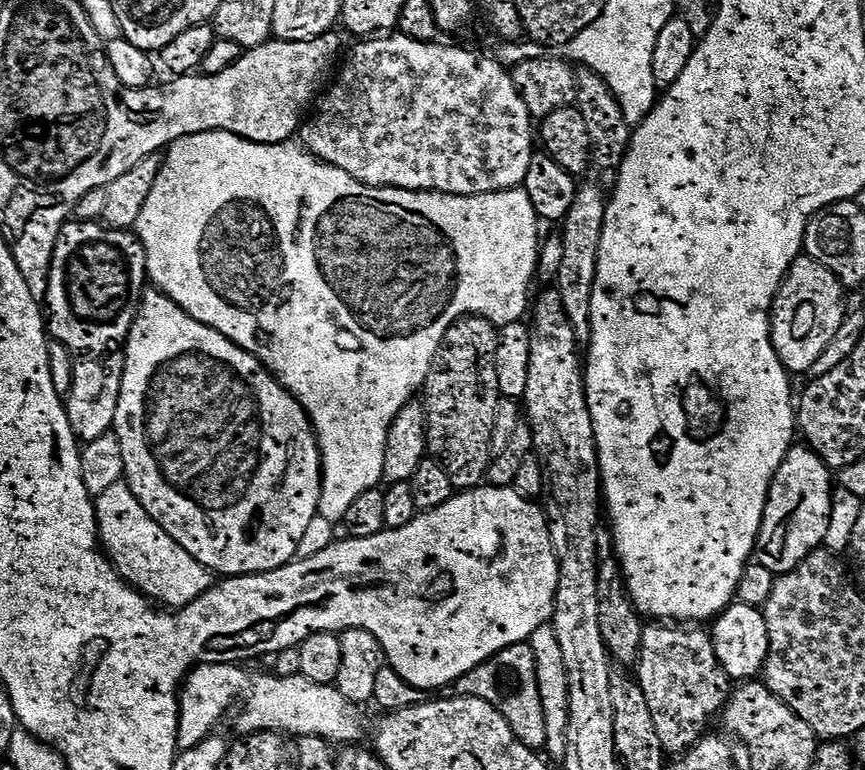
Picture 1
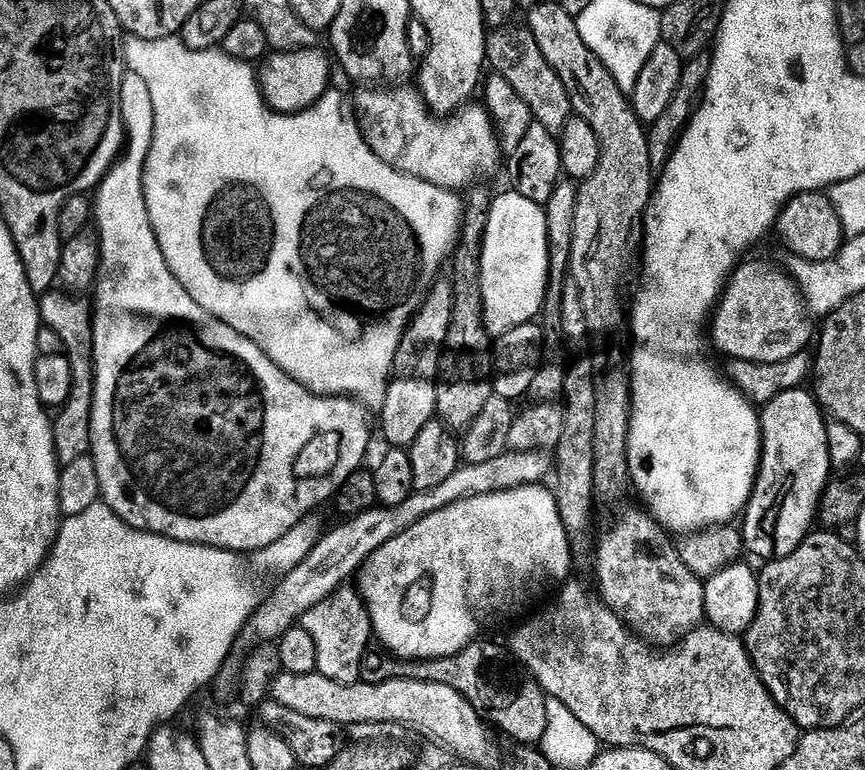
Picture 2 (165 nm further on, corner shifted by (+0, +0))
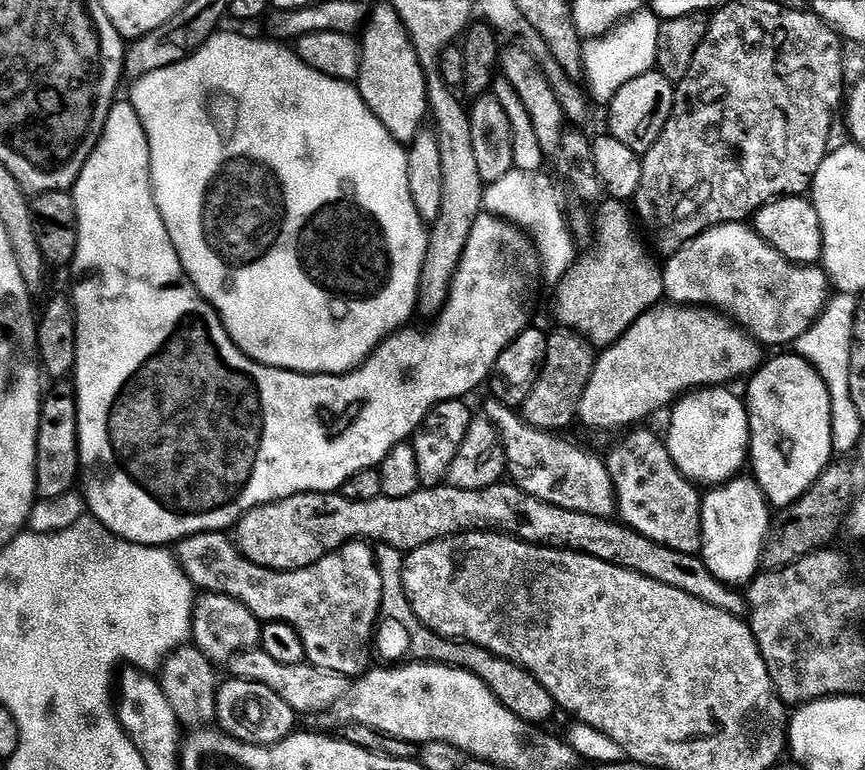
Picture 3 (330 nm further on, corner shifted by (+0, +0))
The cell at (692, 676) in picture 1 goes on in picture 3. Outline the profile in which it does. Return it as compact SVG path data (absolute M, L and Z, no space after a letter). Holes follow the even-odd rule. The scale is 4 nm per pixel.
M494 398L489 399L489 404L485 406L483 415L498 430L500 440L504 444L506 472L513 481L536 480L537 488L534 489L536 496L550 504L560 505L568 511L584 512L587 515L603 518L611 517L616 512L616 491L612 486L608 465L603 459L598 460L583 452L582 449L575 448L568 441L559 440L560 436L551 431L532 428L519 411L508 408L505 404L499 404Z

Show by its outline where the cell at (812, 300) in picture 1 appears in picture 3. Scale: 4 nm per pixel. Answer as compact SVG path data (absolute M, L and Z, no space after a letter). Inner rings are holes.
M664 302L659 306L641 314L625 334L616 344L612 344L609 348L603 349L599 353L598 359L592 366L592 377L586 386L586 390L580 399L580 410L578 413L579 423L582 422L588 428L624 428L636 426L639 420L644 420L647 416L655 414L659 408L664 408L671 402L675 396L680 396L683 392L688 392L691 388L700 388L703 384L728 384L731 380L743 381L745 378L751 377L752 373L760 367L762 363L761 345L757 344L739 324L733 322L729 317L703 306L681 306L675 302Z

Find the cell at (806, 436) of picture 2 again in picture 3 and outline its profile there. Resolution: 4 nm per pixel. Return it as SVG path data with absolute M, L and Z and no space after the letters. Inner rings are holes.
M797 354L765 359L747 384L750 472L769 505L783 510L833 463L832 407L828 401L828 387L815 369Z

